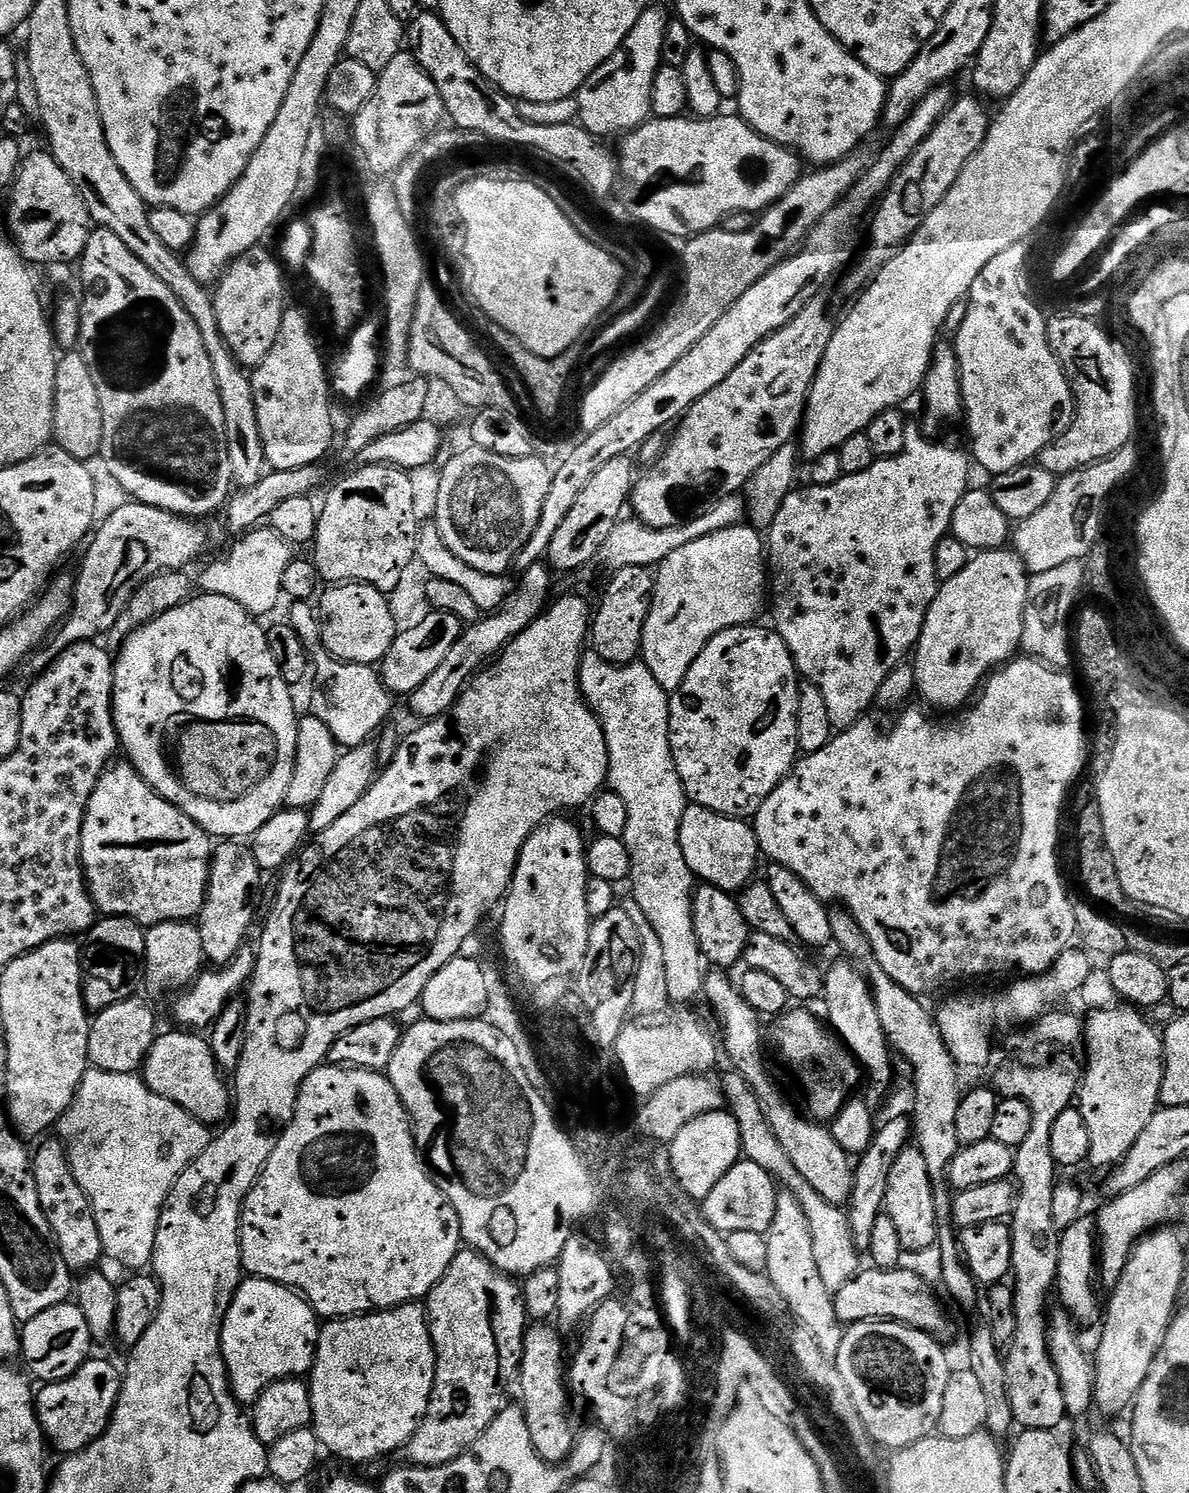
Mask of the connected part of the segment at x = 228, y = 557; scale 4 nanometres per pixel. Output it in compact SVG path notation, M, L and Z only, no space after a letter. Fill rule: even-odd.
M270 526L245 532L235 543L221 560L214 561L201 574L200 580L198 576L199 591L210 596L230 598L253 616L264 618L282 600L282 574L286 574L286 566L290 566L294 559L293 545L287 544Z

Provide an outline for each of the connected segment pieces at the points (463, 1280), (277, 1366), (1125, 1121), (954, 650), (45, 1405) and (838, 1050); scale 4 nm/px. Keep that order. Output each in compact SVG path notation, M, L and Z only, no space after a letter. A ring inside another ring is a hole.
M471 1250L457 1252L446 1274L428 1293L426 1311L428 1329L436 1351L436 1377L424 1420L408 1439L406 1453L411 1463L433 1468L461 1456L491 1426L494 1418L499 1416L500 1409L505 1407L504 1395L511 1384L513 1387L520 1371L526 1313L521 1285L508 1273L499 1272L485 1256Z
M245 1279L230 1302L230 1310L220 1331L220 1353L224 1356L228 1381L237 1402L242 1406L251 1406L262 1394L262 1390L274 1382L307 1377L316 1357L316 1343L321 1327L316 1311L299 1292L293 1292L291 1288L273 1280Z
M1113 1006L1091 1013L1082 1028L1082 1048L1088 1051L1088 1069L1082 1072L1082 1087L1078 1092L1078 1107L1090 1129L1090 1154L1087 1163L1096 1168L1111 1170L1138 1142L1150 1118L1161 1107L1160 1091L1164 1077L1164 1041L1157 1025L1144 1020L1145 1013L1131 1006Z
M997 550L975 553L962 574L954 574L954 578L937 587L936 597L926 614L920 640L914 649L916 691L929 709L941 708L944 714L963 709L977 695L984 681L1021 651L1029 579L1029 573L1024 571L1024 564L1015 552Z
M90 1358L70 1378L45 1383L44 1388L35 1393L36 1417L47 1443L52 1444L60 1454L81 1452L90 1446L108 1429L114 1406L118 1402L121 1369L115 1368L108 1360Z
M793 1007L775 1017L776 1033L772 1040L781 1062L800 1079L807 1115L817 1122L831 1122L848 1103L853 1095L852 1087L859 1082L860 1076L862 1080L862 1069L852 1059L852 1053L823 1023L820 1025L810 1013L800 1008L803 1007Z

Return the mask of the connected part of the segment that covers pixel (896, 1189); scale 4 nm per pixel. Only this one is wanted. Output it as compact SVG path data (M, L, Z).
M915 1146L904 1148L894 1162L888 1175L888 1185L884 1195L884 1212L898 1230L905 1253L924 1252L936 1244L936 1211L934 1210L934 1190L930 1182L930 1170L926 1170L926 1158Z

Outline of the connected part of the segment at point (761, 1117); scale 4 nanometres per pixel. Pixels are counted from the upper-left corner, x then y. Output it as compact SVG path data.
M728 1070L724 1076L719 1077L720 1088L723 1090L727 1109L739 1124L740 1143L745 1159L754 1162L767 1173L787 1192L798 1198L799 1205L809 1219L811 1242L814 1249L814 1262L817 1263L818 1272L826 1288L834 1294L853 1279L861 1269L860 1254L853 1244L852 1235L849 1232L847 1215L837 1205L828 1204L824 1198L808 1182L798 1170L788 1155L782 1149L777 1136L769 1126L765 1116L763 1104L750 1090L749 1084L735 1070Z

